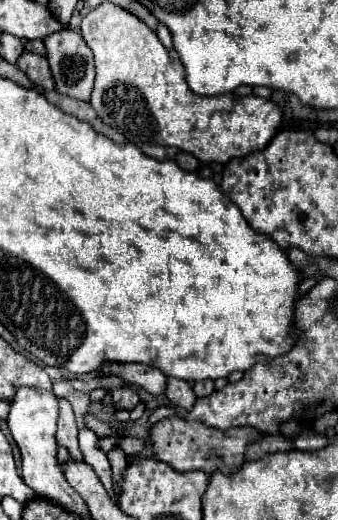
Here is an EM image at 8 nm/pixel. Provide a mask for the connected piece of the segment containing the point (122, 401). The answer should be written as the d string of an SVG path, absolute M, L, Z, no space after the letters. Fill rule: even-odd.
M110 391L110 395L112 395L114 409L132 411L140 403L140 397L136 391Z

